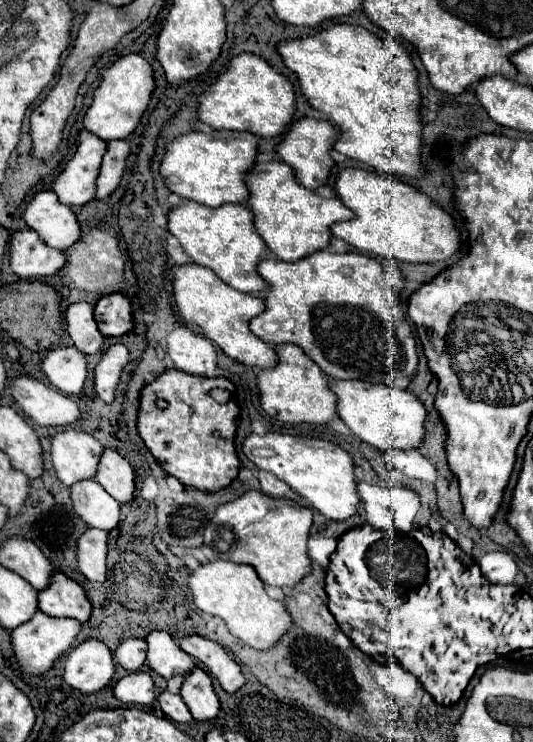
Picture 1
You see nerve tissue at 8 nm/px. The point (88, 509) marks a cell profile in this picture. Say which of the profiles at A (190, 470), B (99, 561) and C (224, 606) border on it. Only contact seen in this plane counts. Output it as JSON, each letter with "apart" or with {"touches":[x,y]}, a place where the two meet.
{"A":"apart","B":{"touches":[98,528]},"C":"apart"}

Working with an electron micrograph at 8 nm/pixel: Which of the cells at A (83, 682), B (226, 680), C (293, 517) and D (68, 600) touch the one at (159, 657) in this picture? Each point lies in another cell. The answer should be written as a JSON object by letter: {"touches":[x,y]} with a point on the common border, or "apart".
{"A":"apart","B":{"touches":[183,650]},"C":"apart","D":"apart"}

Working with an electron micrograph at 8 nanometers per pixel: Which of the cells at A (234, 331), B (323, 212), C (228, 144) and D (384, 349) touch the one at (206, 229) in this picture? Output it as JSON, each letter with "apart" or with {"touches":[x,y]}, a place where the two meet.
{"A":{"touches":[224,280]},"B":{"touches":[255,227]},"C":{"touches":[212,206]},"D":{"touches":[260,276]}}

